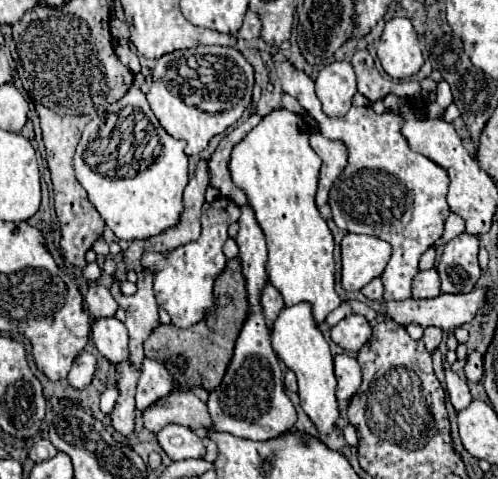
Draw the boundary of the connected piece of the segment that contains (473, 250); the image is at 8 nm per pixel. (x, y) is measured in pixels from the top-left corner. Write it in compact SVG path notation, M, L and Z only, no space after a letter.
M459 234L447 242L443 256L437 264L443 294L467 294L475 288L481 268L477 264L479 238L473 234Z

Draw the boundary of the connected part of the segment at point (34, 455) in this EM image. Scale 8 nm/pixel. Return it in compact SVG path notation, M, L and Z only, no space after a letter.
M41 438L33 444L33 448L29 450L29 458L33 462L43 462L43 460L49 460L57 454L57 448L47 440L47 438Z

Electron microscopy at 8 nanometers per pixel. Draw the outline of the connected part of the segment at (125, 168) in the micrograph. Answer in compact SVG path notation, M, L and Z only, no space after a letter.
M135 74L135 84L119 102L111 104L103 120L89 122L75 152L75 176L85 188L89 202L101 214L105 224L119 240L147 240L171 226L179 224L183 214L183 190L189 182L187 156L183 152L185 142L171 138L151 112L145 94L139 90L143 82L141 74Z

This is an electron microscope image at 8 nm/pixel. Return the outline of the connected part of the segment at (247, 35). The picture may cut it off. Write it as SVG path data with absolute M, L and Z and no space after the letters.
M247 12L245 14L245 20L243 20L243 26L241 26L241 30L237 32L237 36L239 38L243 38L243 40L253 40L253 38L259 38L259 34L261 34L261 18L259 18L259 14L255 14L255 12Z

